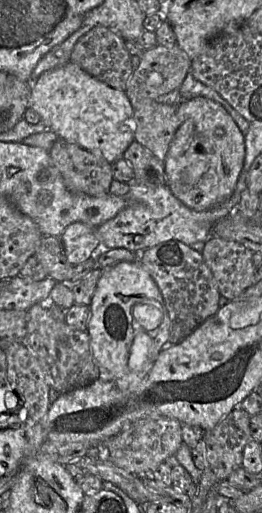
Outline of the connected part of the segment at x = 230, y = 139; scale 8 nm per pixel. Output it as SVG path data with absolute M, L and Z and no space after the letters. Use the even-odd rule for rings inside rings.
M202 96L182 100L177 117L180 125L163 161L167 185L185 205L205 211L234 193L245 159L244 134L221 104Z

